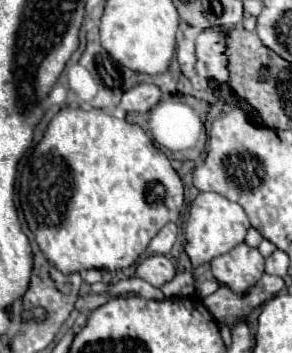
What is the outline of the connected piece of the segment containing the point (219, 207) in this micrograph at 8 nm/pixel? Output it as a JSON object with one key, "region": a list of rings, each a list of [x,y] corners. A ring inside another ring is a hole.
{"region":[[[199,193],[197,199],[191,203],[189,217],[185,223],[185,253],[191,259],[193,267],[209,263],[211,259],[229,253],[233,247],[245,241],[249,219],[241,205],[225,199],[219,193]]]}

